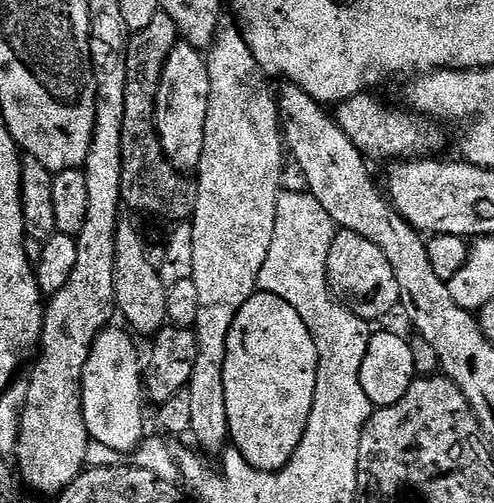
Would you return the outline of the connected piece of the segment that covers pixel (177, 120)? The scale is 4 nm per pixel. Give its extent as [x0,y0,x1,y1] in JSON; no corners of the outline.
[155,42,210,174]

